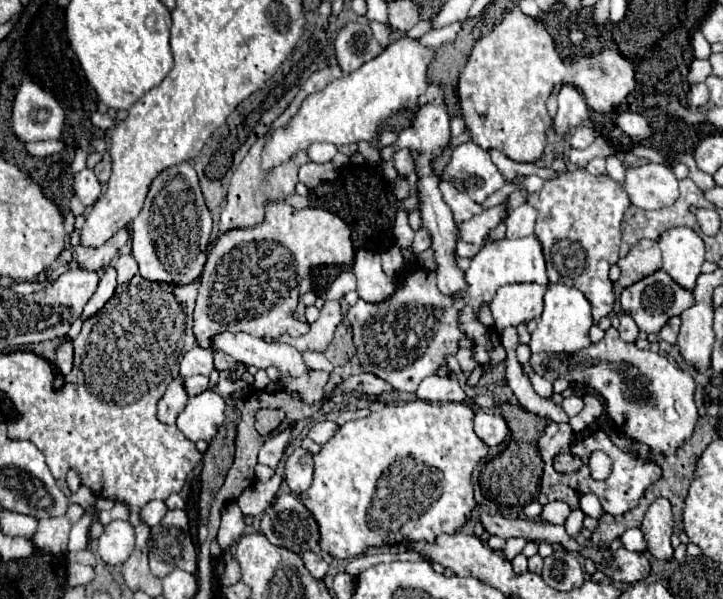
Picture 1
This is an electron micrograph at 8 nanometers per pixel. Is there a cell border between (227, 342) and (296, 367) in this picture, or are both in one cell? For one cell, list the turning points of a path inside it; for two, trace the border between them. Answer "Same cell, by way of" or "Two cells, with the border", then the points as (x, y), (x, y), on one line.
Same cell, by way of (259, 349)

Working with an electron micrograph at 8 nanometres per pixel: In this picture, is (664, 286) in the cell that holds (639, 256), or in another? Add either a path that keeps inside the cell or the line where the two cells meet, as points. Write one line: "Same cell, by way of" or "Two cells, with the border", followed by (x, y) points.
Two cells, with the border (620, 289), (628, 288), (628, 286), (632, 286), (632, 284), (639, 282), (642, 278), (650, 277), (650, 274), (654, 274), (654, 272), (662, 269)

